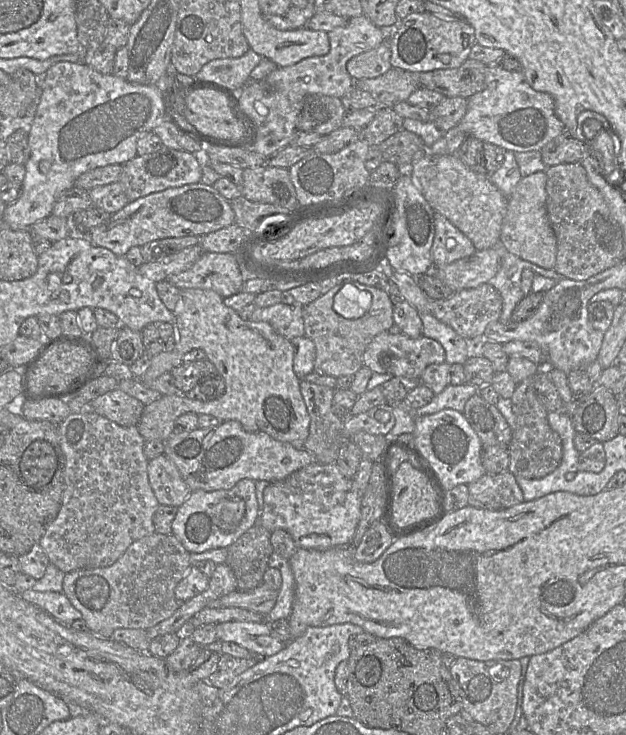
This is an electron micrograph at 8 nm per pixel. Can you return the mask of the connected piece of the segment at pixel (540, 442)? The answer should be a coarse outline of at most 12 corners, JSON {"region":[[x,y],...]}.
{"region":[[533,377],[510,399],[516,423],[508,470],[543,478],[559,466],[562,440],[548,423]]}

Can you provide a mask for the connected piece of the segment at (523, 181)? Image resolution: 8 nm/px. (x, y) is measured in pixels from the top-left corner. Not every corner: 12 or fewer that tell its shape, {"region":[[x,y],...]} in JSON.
{"region":[[545,172],[522,177],[508,197],[500,245],[554,269],[557,241]]}

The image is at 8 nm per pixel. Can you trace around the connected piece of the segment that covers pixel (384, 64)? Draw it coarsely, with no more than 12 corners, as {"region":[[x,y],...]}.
{"region":[[388,42],[351,58],[354,80],[376,78],[392,68]]}

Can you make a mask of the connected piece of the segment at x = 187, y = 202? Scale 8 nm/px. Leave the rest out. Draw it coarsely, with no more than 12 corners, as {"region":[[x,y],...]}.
{"region":[[201,182],[129,202],[89,232],[119,257],[235,222],[230,201]]}

